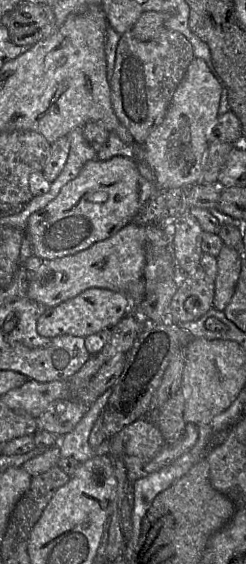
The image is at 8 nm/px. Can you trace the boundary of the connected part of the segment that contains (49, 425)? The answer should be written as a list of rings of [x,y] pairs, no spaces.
[[[79,400],[53,402],[36,417],[38,430],[48,431],[57,437],[71,432],[87,413],[89,406]]]

